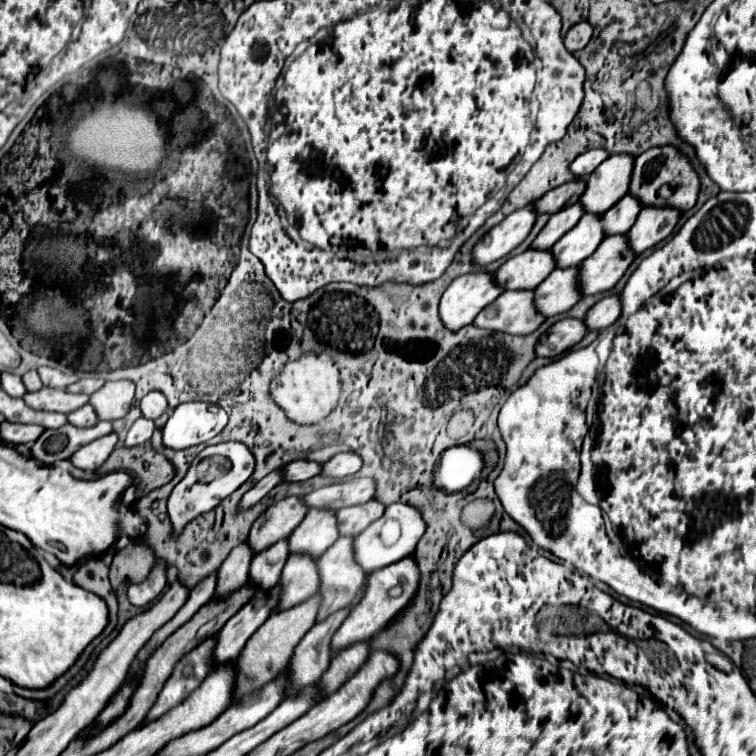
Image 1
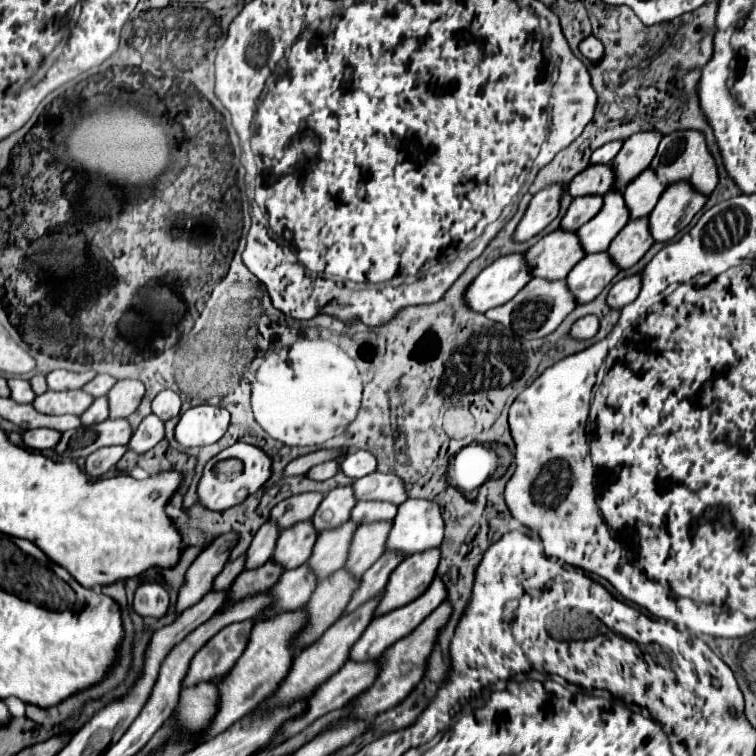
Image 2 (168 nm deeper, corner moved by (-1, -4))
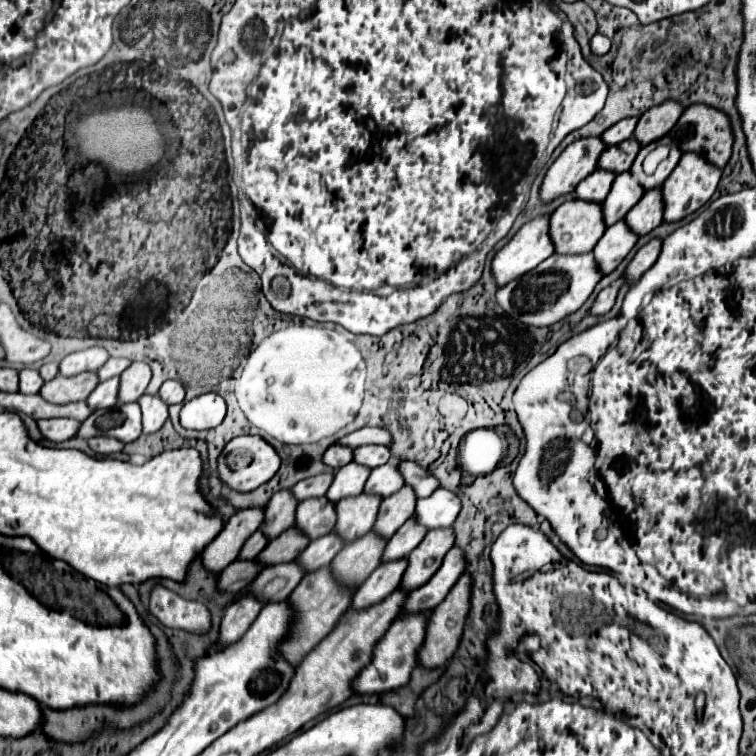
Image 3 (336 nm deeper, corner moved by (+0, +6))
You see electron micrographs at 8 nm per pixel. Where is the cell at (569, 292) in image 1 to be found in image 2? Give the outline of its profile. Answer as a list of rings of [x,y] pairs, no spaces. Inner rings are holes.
[[[607,252],[589,254],[583,260],[579,260],[573,270],[567,274],[565,282],[575,296],[577,304],[587,304],[593,298],[601,294],[601,290],[613,280],[617,274],[617,266],[609,260]]]

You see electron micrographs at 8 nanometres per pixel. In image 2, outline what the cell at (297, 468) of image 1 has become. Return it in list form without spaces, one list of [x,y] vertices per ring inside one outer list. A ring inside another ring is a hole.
[[[329,460],[329,462],[323,462],[323,464],[313,466],[313,468],[307,472],[307,478],[311,478],[311,480],[329,480],[331,476],[337,474],[337,470],[339,470],[337,462]]]

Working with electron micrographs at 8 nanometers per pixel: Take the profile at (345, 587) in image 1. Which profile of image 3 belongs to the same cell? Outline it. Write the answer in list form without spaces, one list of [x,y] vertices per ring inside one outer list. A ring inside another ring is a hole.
[[[402,486],[400,492],[384,498],[382,506],[380,506],[380,514],[376,518],[374,530],[378,534],[384,534],[384,538],[394,536],[394,532],[414,514],[416,510],[416,492],[412,486]]]

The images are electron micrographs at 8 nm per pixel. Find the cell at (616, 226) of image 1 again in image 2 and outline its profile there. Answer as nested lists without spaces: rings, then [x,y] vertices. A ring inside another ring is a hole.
[[[649,170],[641,172],[623,190],[623,198],[629,208],[629,218],[637,220],[637,218],[649,216],[649,212],[655,208],[659,196],[663,194],[663,190],[665,188],[661,188],[661,180],[657,180],[657,176],[653,176],[653,172],[649,172]]]

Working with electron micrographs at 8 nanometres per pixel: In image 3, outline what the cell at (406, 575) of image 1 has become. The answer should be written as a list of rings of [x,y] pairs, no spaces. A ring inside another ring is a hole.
[[[436,528],[428,530],[424,540],[416,546],[416,550],[408,556],[408,568],[404,580],[400,582],[406,590],[416,590],[424,586],[440,568],[446,552],[454,546],[454,530],[452,528]]]

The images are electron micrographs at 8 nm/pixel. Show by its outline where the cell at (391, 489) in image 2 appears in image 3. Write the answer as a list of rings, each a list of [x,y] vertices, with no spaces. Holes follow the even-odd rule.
[[[400,462],[398,466],[400,466],[400,472],[402,472],[404,478],[406,478],[406,484],[410,484],[420,498],[430,496],[436,488],[440,488],[438,478],[434,478],[434,476],[432,476],[428,470],[424,470],[420,464],[416,464],[416,462]]]

